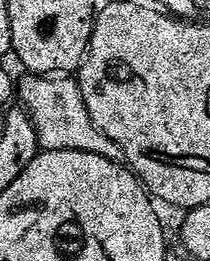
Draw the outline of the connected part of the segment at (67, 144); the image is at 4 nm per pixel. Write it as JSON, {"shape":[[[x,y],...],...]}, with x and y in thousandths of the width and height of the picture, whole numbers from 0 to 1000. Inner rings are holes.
{"shape":[[[157,284],[110,295],[110,307],[81,310],[76,368],[100,410],[119,414],[152,452],[152,483],[171,483],[195,579],[343,575],[400,590],[476,590],[476,605],[514,605],[557,628],[586,625],[590,575],[571,575],[571,559],[552,559],[552,544],[533,544],[514,513],[481,506],[457,467],[438,467],[438,437],[419,437],[419,406],[400,406],[400,360],[367,303]]]}

